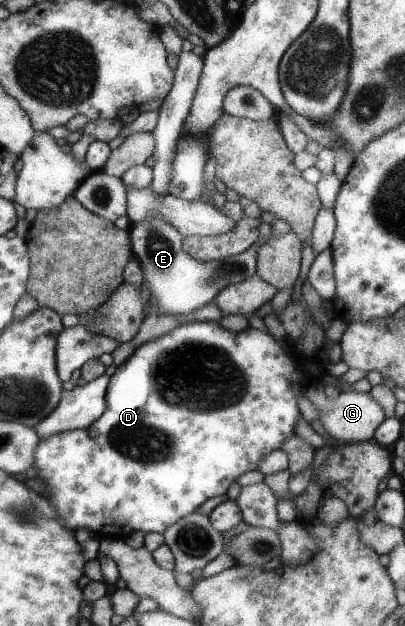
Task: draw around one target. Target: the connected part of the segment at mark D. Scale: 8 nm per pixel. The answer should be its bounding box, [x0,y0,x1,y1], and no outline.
[32,320,324,540]

